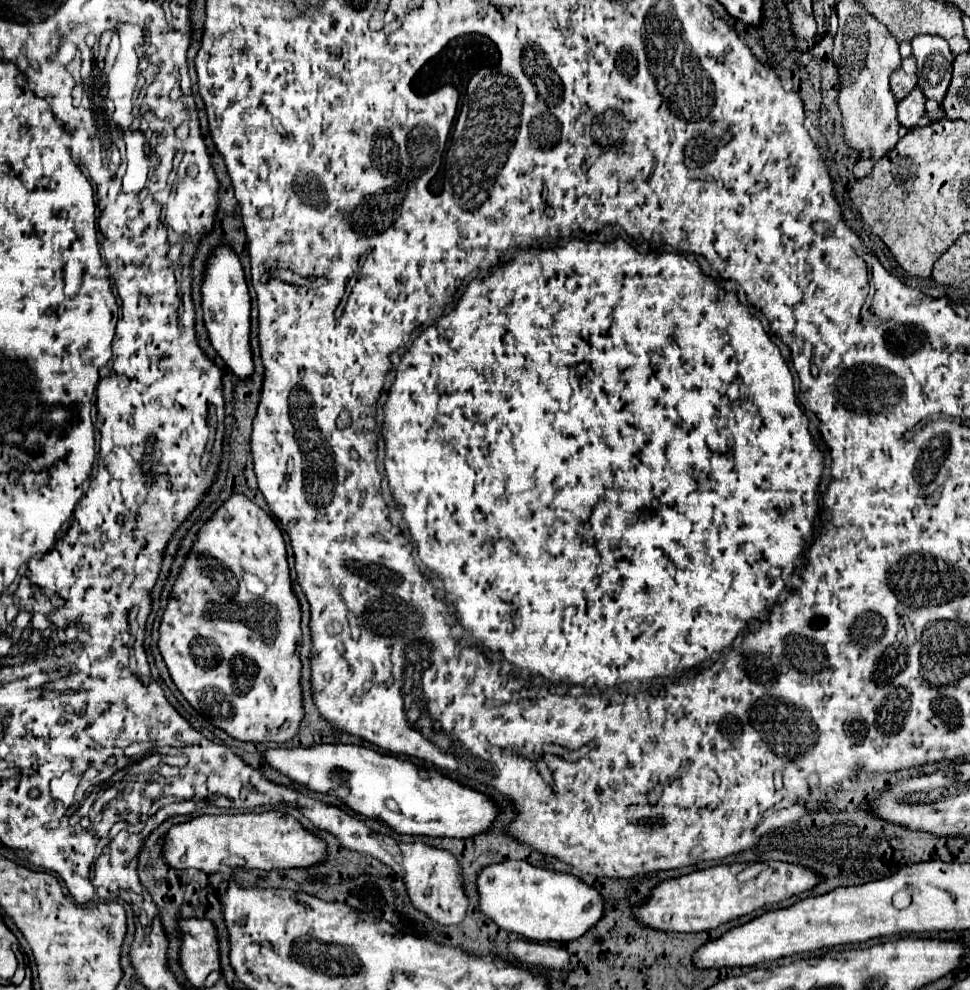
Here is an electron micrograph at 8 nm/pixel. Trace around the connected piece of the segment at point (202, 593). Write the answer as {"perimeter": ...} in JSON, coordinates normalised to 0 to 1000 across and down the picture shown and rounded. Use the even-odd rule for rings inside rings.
{"perimeter":[[[237,499],[237,503],[225,511],[219,523],[208,529],[177,592],[163,638],[163,657],[181,695],[198,711],[198,715],[210,721],[221,733],[252,749],[291,752],[303,745],[307,739],[307,729],[313,723],[309,703],[309,665],[305,661],[305,651],[311,642],[309,610],[299,592],[295,552],[289,533],[252,499]],[[254,620],[268,620],[266,636],[262,624],[260,632],[249,628],[254,626],[249,622]]]}

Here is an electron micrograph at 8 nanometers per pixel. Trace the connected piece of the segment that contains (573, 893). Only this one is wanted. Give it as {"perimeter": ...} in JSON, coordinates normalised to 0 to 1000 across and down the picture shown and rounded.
{"perimeter":[[[542,869],[499,875],[491,887],[495,919],[518,939],[551,952],[586,952],[612,935],[623,919],[621,905],[588,883],[553,877]]]}

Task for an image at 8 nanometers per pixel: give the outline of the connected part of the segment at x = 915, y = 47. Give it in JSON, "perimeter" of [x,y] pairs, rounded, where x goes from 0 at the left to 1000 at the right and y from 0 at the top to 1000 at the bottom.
{"perimeter":[[[944,36],[940,40],[940,57],[946,63],[946,89],[951,89],[957,101],[971,103],[979,87],[984,63],[975,40],[967,36]]]}

